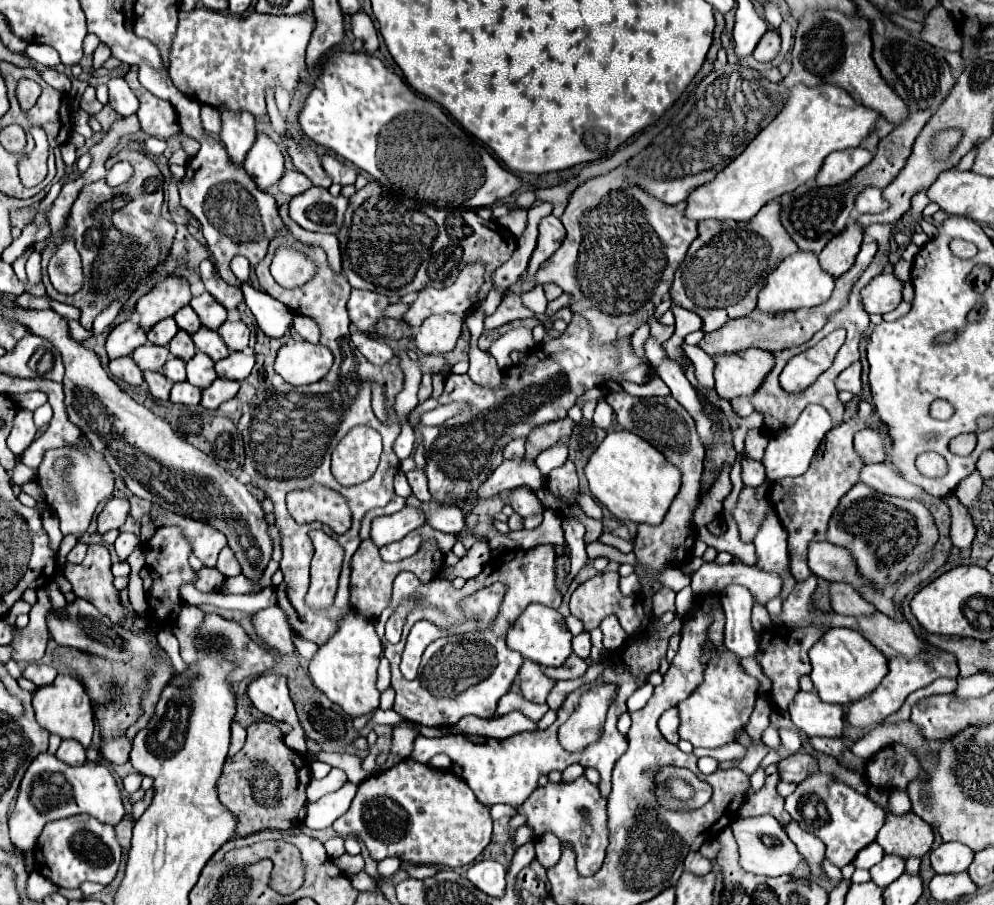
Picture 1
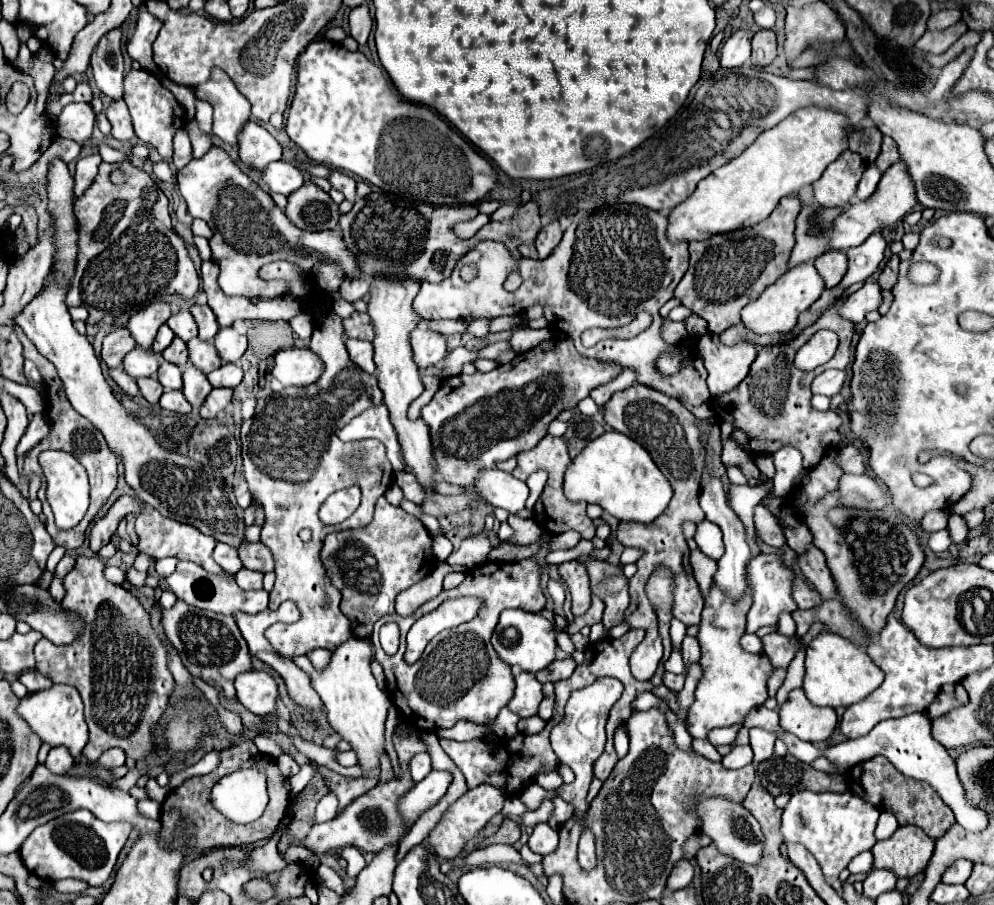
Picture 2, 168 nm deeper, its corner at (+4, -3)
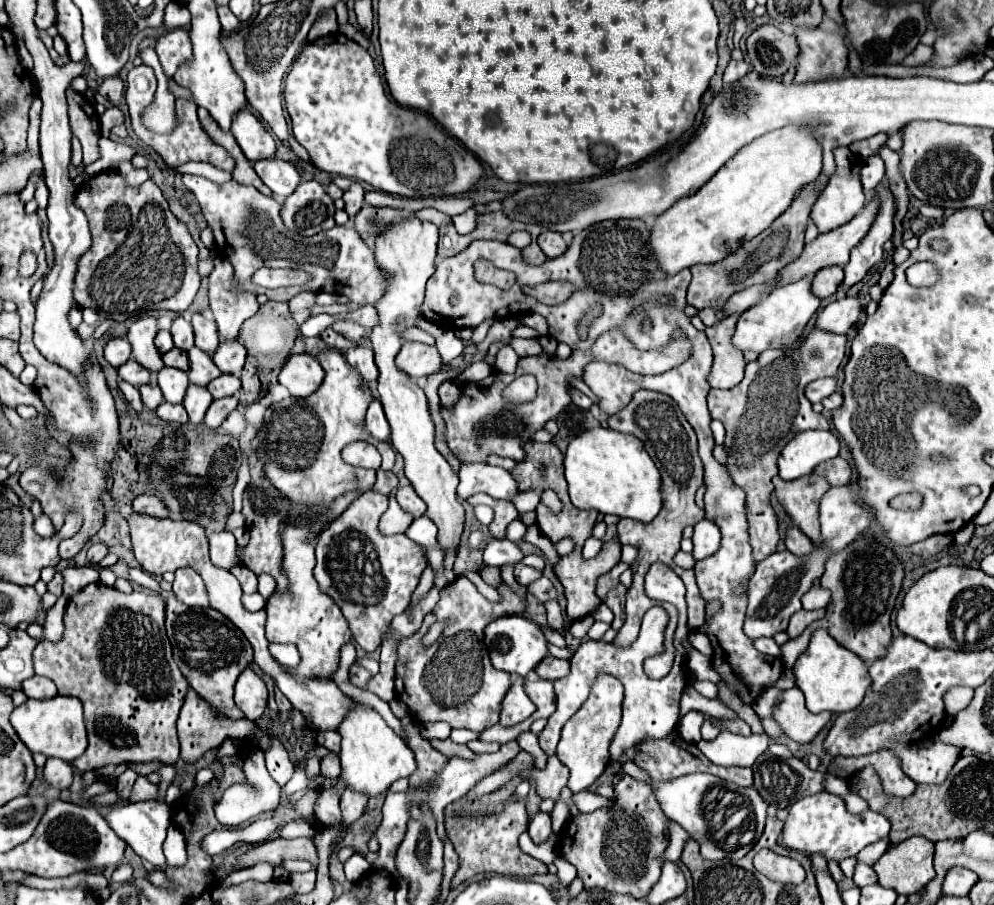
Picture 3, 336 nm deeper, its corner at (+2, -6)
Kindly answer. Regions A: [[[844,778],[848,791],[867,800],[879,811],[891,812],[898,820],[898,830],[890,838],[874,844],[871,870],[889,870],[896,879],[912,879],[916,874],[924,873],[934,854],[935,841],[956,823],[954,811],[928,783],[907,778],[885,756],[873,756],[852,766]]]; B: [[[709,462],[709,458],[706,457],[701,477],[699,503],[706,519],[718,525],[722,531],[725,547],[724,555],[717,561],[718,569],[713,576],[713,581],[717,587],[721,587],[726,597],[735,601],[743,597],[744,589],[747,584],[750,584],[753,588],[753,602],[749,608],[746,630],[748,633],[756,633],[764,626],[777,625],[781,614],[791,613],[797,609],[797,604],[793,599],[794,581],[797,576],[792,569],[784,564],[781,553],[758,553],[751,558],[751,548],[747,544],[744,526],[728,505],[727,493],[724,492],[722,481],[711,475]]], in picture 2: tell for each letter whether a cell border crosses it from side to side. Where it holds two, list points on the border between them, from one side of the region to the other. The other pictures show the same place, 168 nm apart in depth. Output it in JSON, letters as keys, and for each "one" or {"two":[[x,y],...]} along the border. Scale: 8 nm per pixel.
{"A":{"two":[[899,826],[913,824],[935,840]]},"B":{"two":[[751,558],[745,567],[745,579],[748,583]]}}

